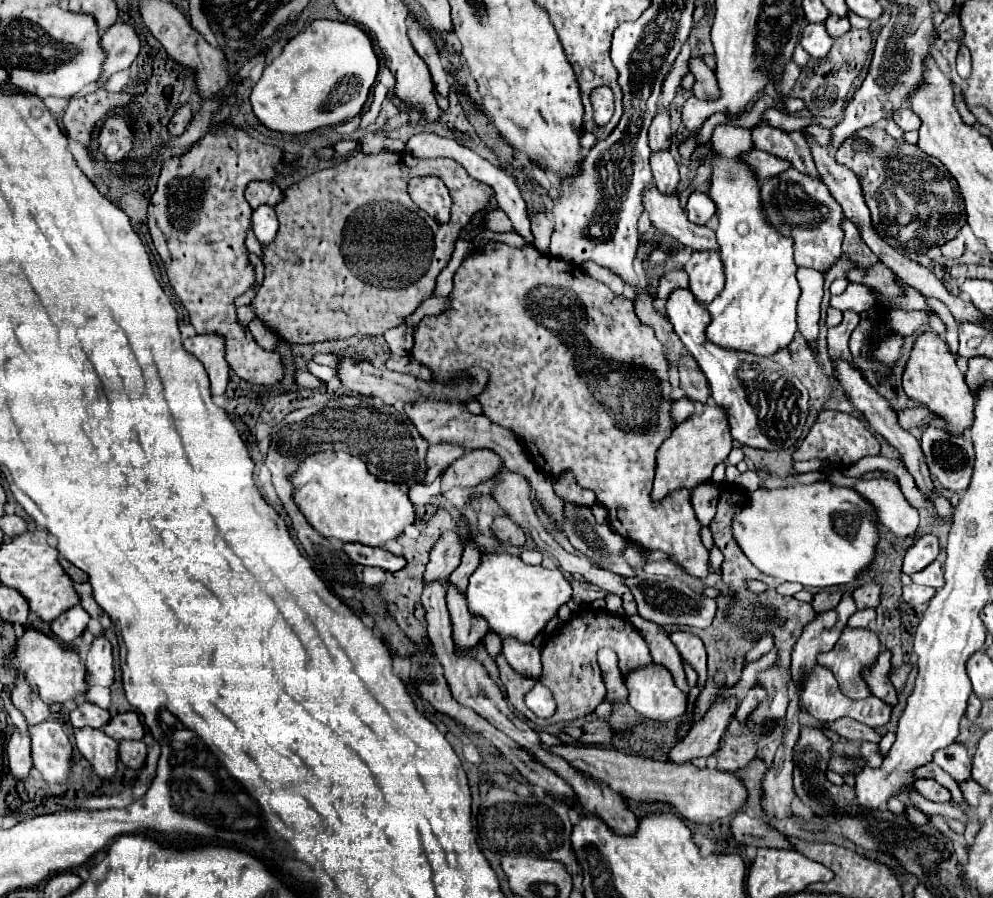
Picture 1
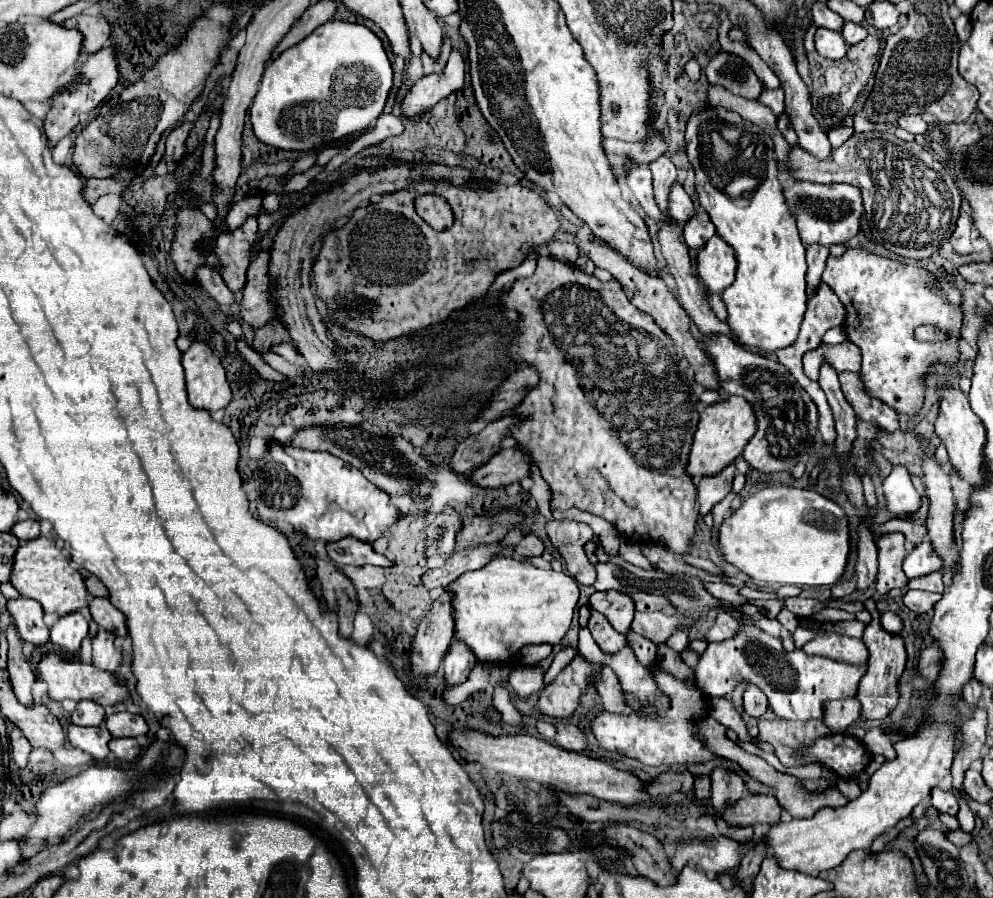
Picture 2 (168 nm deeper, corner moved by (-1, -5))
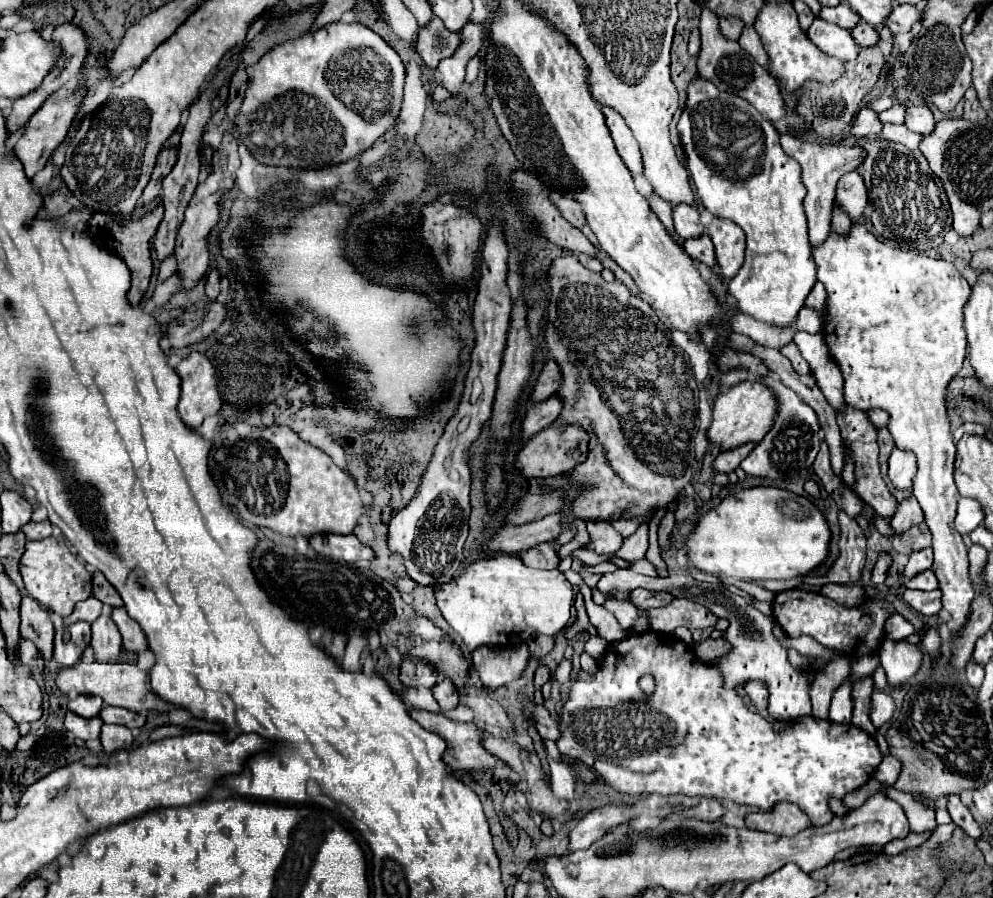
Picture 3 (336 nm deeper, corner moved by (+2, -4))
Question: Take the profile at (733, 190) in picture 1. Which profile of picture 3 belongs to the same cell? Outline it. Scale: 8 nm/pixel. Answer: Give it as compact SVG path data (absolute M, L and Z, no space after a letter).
M702 77L688 85L688 101L678 121L678 133L700 205L714 217L724 217L714 219L708 227L708 235L714 243L716 253L714 271L720 275L720 279L730 279L728 293L736 299L736 305L742 313L774 327L790 327L792 323L796 323L798 311L804 307L804 301L816 283L816 265L812 261L812 251L808 245L808 227L802 207L806 187L802 187L800 181L800 165L782 151L778 133L766 117L762 117L748 101L718 91L710 81Z

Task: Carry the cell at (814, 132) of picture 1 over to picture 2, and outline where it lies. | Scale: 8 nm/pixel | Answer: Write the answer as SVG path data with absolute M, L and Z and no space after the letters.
M843 126L843 128L833 128L833 130L829 130L829 142L831 142L831 146L833 148L837 148L837 146L841 146L847 138L851 138L853 136L853 128L849 128L849 126Z

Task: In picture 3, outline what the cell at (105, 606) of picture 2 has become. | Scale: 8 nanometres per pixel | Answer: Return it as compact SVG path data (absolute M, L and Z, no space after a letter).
M114 607L114 609L112 609L112 619L114 619L116 627L120 629L120 633L122 633L122 643L124 643L124 647L126 647L128 651L140 653L140 651L144 651L144 649L148 647L148 645L146 645L146 637L144 637L144 633L142 633L140 625L138 625L132 617L128 617L128 613L126 613L124 607Z

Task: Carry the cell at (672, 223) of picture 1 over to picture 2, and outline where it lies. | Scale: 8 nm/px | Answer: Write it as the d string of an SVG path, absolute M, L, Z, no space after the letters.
M633 164L625 176L627 186L643 206L645 214L661 220L661 212L657 212L657 204L653 200L653 184L651 184L651 170L645 164Z

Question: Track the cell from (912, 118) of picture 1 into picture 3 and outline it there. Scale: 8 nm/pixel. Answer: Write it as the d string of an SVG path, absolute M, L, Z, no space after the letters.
M914 105L906 109L906 127L914 133L926 135L934 129L934 119L932 111L926 105Z

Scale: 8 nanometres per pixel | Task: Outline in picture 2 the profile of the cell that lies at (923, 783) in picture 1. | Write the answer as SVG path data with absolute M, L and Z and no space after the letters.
M935 788L931 792L931 804L933 808L937 808L939 812L945 812L945 814L951 814L951 816L957 816L959 812L959 802L957 802L957 796L953 792L945 792L941 788Z

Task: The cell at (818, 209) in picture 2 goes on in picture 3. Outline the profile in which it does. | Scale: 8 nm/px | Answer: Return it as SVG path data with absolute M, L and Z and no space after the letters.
M856 171L846 173L838 181L834 207L842 209L852 221L858 221L866 209L866 203L868 203L868 195L866 195L866 187L864 187L862 177Z

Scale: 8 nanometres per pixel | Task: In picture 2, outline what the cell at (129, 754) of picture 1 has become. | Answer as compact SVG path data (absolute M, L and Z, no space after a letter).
M113 738L109 742L109 748L119 760L133 760L141 750L135 738Z

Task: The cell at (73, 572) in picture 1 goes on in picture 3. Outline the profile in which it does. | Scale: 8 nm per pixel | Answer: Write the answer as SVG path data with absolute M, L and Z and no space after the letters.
M100 571L92 573L92 597L96 597L98 601L110 605L110 607L120 607L122 599L118 595L118 591L106 581L106 577Z

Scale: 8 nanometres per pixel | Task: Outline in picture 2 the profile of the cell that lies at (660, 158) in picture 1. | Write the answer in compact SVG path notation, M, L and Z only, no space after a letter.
M679 182L673 184L673 192L669 196L669 212L679 224L687 224L695 216L695 206Z

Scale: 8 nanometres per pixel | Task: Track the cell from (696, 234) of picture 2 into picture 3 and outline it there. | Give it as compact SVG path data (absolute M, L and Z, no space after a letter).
M702 235L702 239L688 239L684 243L684 249L690 257L696 257L698 261L706 263L706 265L714 265L714 247L708 235Z

